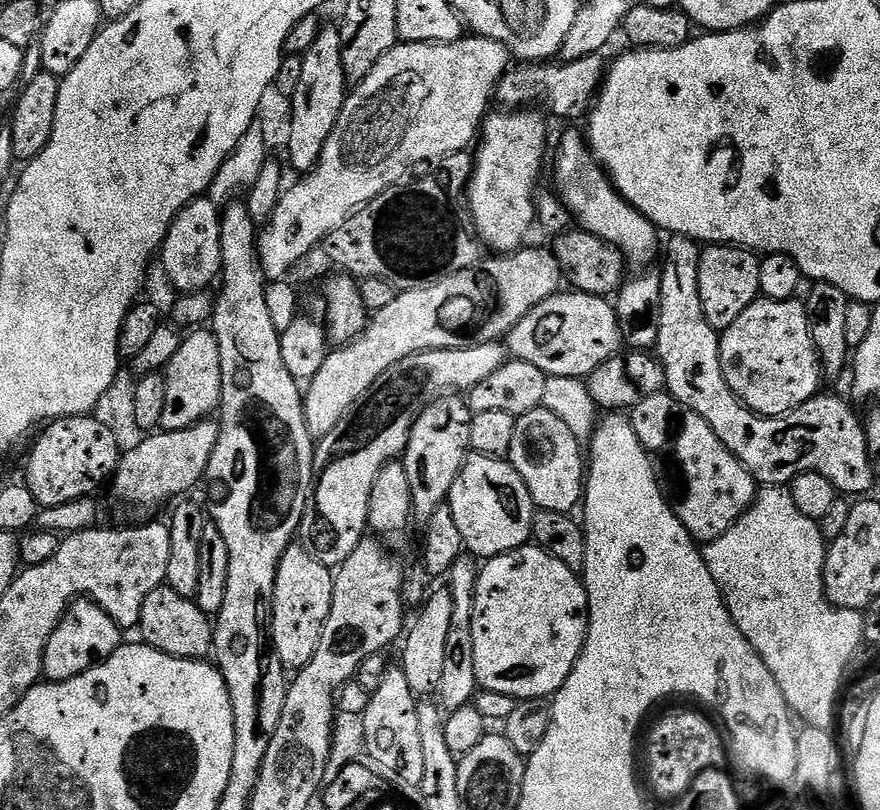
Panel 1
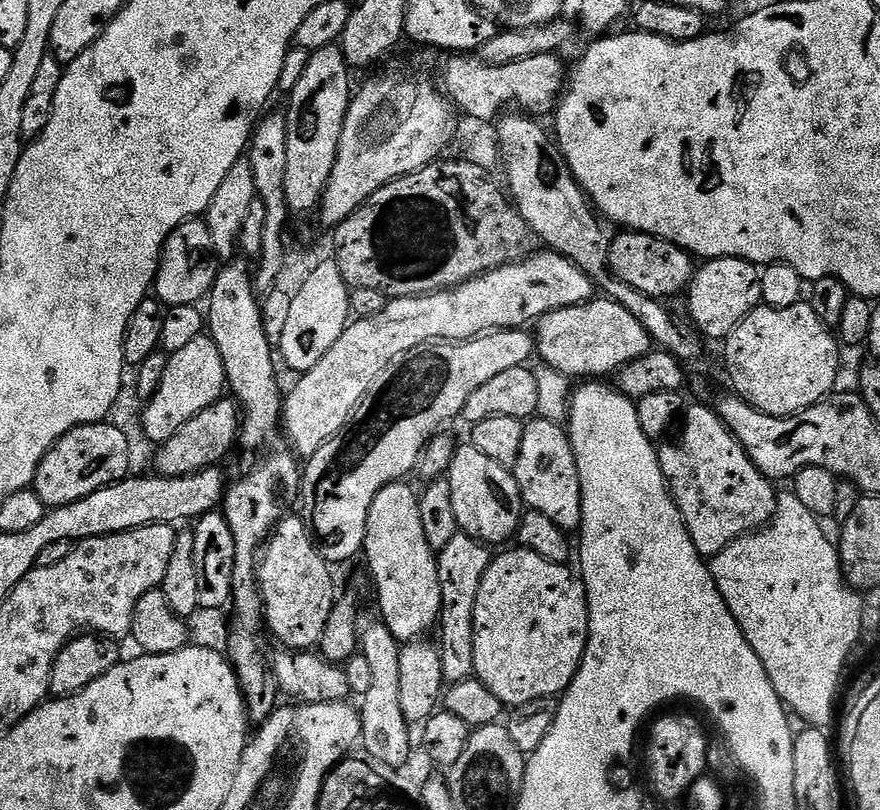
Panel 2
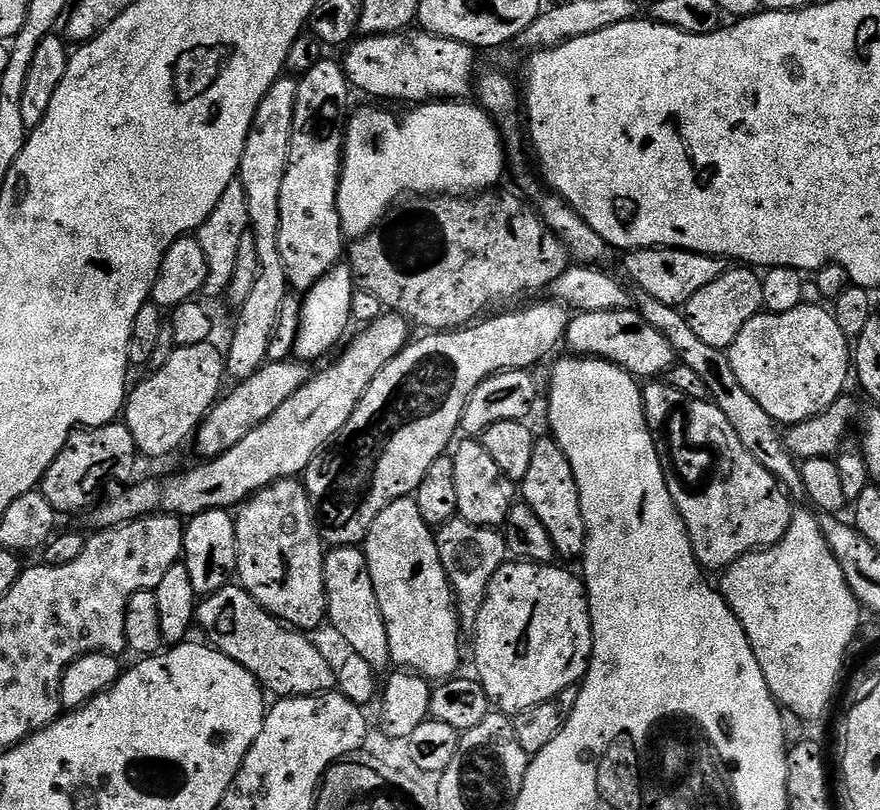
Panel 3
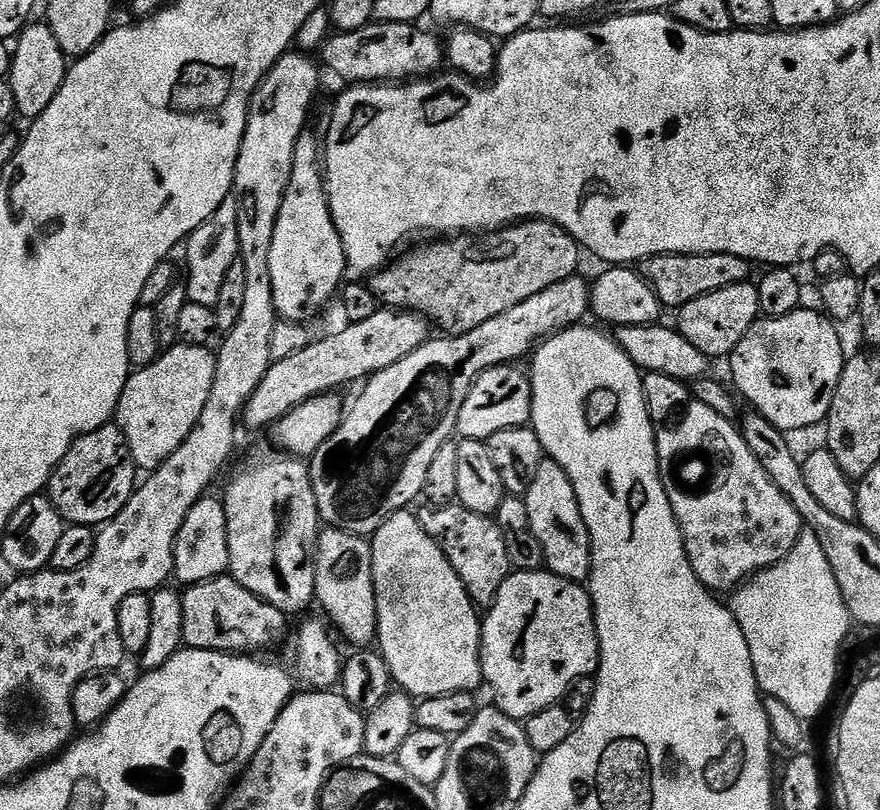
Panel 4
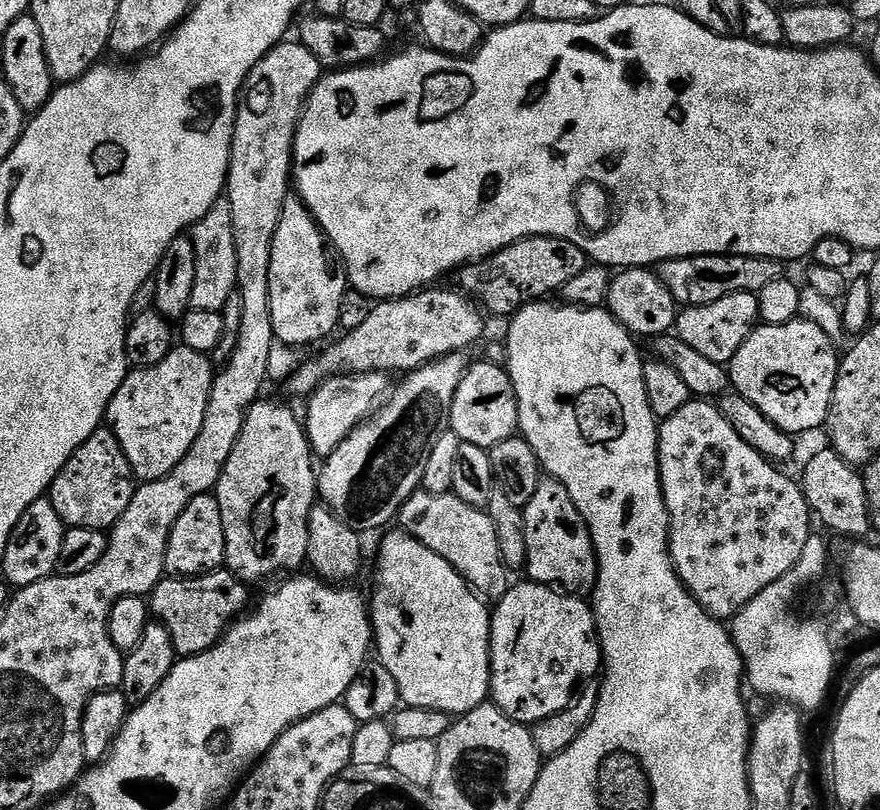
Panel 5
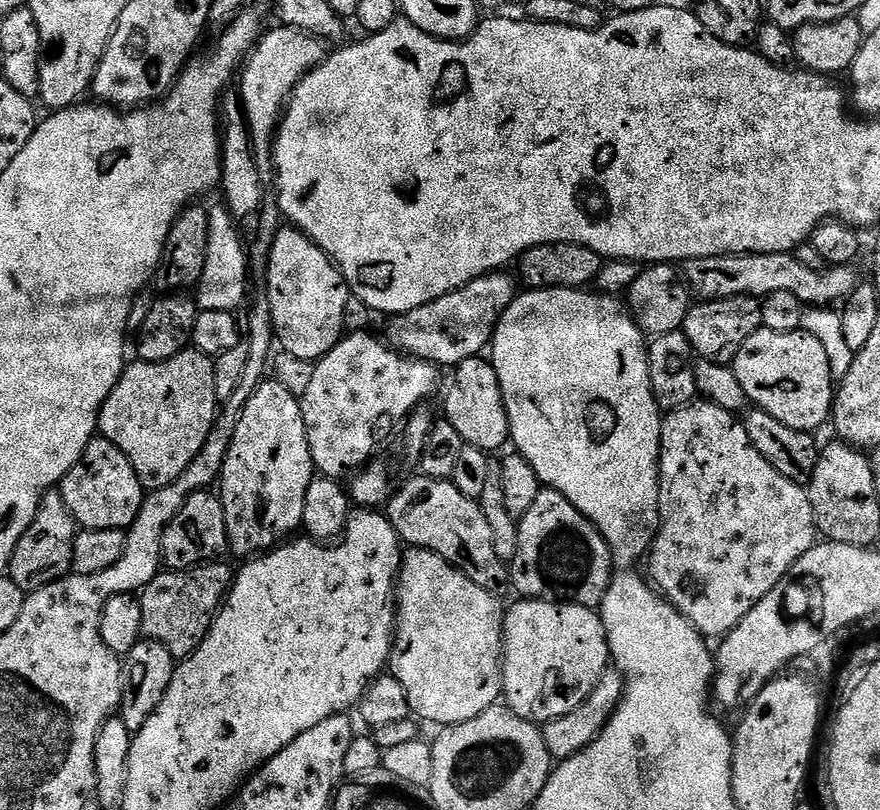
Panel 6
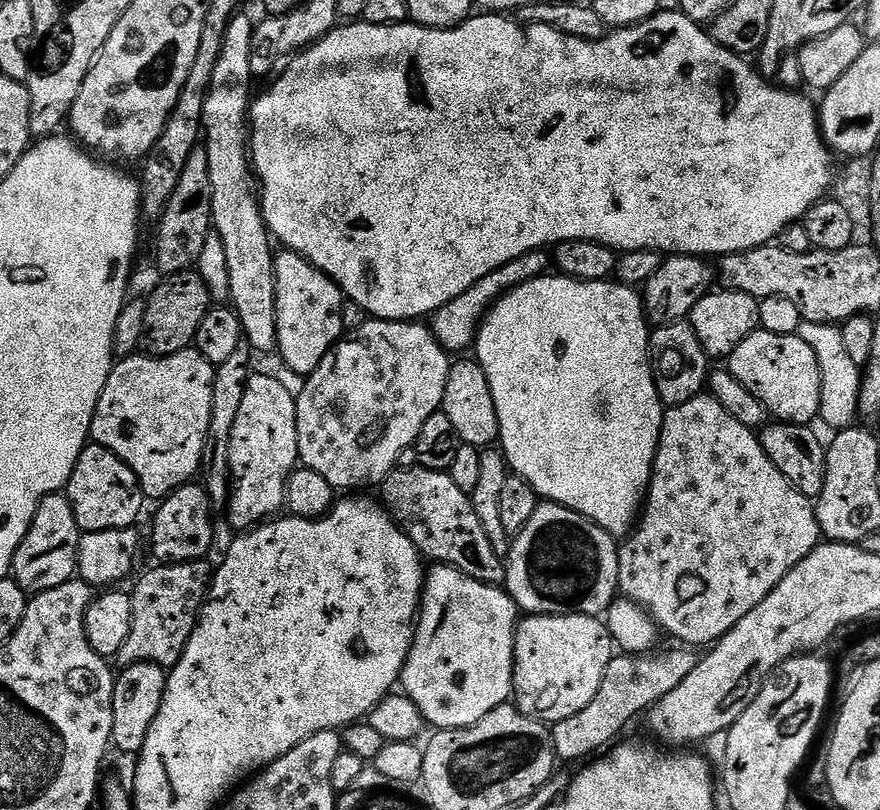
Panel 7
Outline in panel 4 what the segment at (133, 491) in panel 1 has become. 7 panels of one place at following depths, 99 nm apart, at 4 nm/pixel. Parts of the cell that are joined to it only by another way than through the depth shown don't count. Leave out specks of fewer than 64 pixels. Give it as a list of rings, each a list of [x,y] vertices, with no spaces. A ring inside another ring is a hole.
[[[377,310],[371,318],[366,318],[366,322],[357,324],[345,323],[341,332],[332,332],[329,336],[313,339],[312,344],[306,346],[304,350],[283,358],[282,361],[273,361],[266,370],[266,378],[258,382],[258,390],[250,394],[250,402],[246,402],[242,417],[243,427],[248,428],[268,428],[271,429],[282,417],[290,414],[302,402],[306,402],[315,396],[326,396],[335,393],[336,388],[343,384],[352,384],[355,380],[359,382],[367,381],[368,377],[386,370],[386,366],[394,366],[394,362],[402,362],[406,354],[414,354],[418,346],[422,346],[430,339],[430,324],[425,317],[415,312],[402,312],[399,310]]]

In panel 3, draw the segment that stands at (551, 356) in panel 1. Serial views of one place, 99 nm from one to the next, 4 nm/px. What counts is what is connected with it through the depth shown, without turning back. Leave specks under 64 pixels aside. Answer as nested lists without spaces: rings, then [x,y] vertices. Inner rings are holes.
[[[621,310],[618,312],[578,312],[569,319],[568,333],[564,336],[564,344],[569,353],[585,358],[595,358],[597,360],[609,360],[612,364],[617,364],[619,368],[626,369],[631,376],[637,378],[660,378],[667,373],[673,364],[677,363],[676,351],[666,342],[666,338],[646,318],[642,318],[635,310]]]

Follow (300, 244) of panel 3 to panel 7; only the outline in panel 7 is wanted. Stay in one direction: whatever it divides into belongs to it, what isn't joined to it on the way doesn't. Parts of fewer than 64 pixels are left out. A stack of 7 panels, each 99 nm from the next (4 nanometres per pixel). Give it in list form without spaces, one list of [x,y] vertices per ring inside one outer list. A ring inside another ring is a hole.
[[[280,250],[275,253],[274,278],[278,356],[281,356],[284,366],[307,377],[345,335],[342,306],[346,297],[325,272],[315,268],[309,260],[296,252]]]

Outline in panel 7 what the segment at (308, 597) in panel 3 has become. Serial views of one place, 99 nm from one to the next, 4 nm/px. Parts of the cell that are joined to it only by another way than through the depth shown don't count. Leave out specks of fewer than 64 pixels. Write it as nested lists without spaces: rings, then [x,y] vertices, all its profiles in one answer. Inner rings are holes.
[[[274,374],[249,375],[246,394],[242,394],[242,406],[230,434],[229,472],[232,478],[226,511],[236,530],[255,528],[285,507],[286,486],[298,467],[299,458],[296,397],[290,395]]]

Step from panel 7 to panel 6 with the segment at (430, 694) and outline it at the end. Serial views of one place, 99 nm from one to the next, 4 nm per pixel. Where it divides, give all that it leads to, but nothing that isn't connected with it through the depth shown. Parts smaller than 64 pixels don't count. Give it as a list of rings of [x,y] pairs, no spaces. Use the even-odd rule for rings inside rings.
[[[409,547],[403,553],[400,576],[396,579],[397,622],[392,637],[390,674],[402,682],[413,717],[429,720],[435,726],[461,724],[478,718],[478,714],[501,699],[506,608],[500,605],[500,599],[497,593],[482,590],[482,586],[470,582],[466,574],[430,550]]]

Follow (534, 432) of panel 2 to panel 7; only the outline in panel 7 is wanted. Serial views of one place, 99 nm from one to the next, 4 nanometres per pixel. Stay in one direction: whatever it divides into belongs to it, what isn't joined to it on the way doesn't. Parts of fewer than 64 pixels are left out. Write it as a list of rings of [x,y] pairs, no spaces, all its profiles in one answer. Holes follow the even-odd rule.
[[[537,503],[530,522],[515,533],[506,557],[504,584],[521,613],[603,617],[620,592],[617,537],[561,504]]]

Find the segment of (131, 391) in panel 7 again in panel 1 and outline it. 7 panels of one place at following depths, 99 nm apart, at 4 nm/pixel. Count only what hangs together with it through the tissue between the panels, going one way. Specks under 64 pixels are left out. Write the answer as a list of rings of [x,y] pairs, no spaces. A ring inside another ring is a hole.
[[[192,330],[183,337],[178,354],[170,358],[164,372],[166,406],[162,410],[160,428],[166,432],[186,430],[200,420],[207,420],[220,407],[222,394],[222,358],[218,354],[218,338],[210,330]]]

